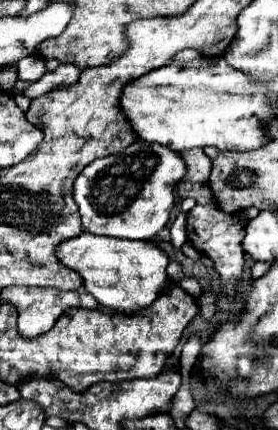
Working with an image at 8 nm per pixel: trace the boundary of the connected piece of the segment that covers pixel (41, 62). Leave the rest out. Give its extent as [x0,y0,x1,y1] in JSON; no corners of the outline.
[18,54,46,82]

